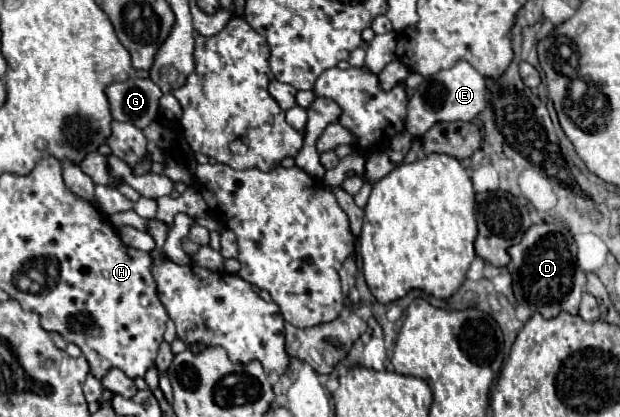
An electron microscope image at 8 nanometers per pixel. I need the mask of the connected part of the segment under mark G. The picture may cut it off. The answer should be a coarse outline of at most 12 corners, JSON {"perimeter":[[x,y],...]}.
{"perimeter":[[151,79],[111,83],[105,95],[115,121],[145,129],[163,93]]}

